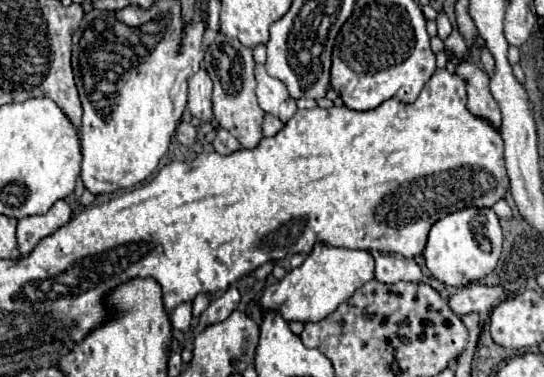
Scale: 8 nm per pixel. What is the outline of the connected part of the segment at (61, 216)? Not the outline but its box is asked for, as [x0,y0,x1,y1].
[16,200,70,256]

